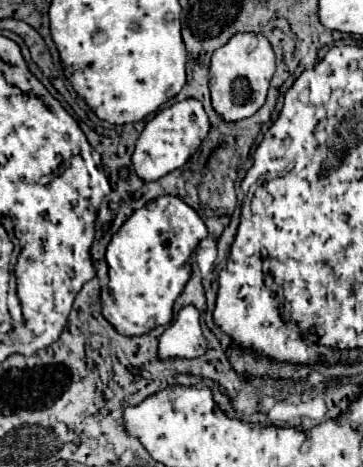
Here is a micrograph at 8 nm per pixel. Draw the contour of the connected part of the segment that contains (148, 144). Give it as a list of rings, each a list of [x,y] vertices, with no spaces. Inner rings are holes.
[[[189,98],[169,108],[163,108],[153,120],[147,122],[145,130],[141,132],[137,140],[132,155],[133,169],[145,182],[159,180],[161,176],[181,168],[189,160],[189,156],[199,148],[199,144],[207,136],[207,130],[209,130],[209,120],[199,100]],[[165,136],[175,136],[175,140],[165,138]]]

